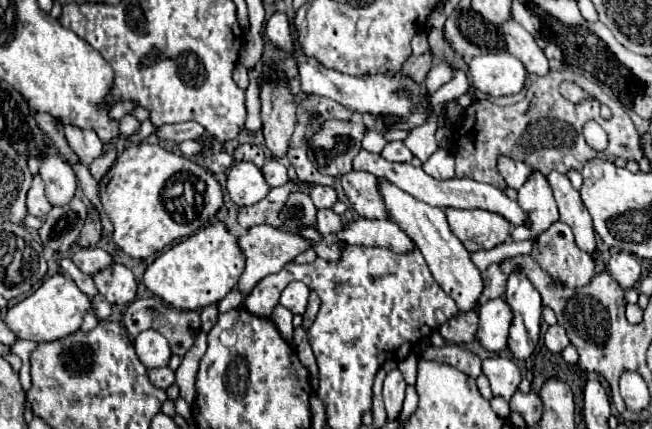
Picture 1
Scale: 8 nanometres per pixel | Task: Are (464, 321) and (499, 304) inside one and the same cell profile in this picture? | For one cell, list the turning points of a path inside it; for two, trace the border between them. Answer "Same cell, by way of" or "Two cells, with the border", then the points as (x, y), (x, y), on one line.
Two cells, with the border (476, 339), (477, 328), (479, 325), (477, 310)

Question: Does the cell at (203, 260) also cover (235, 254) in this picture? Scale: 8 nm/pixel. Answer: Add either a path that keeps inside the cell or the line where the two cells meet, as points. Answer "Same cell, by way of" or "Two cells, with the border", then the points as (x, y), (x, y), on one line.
Same cell, by way of (217, 255)

